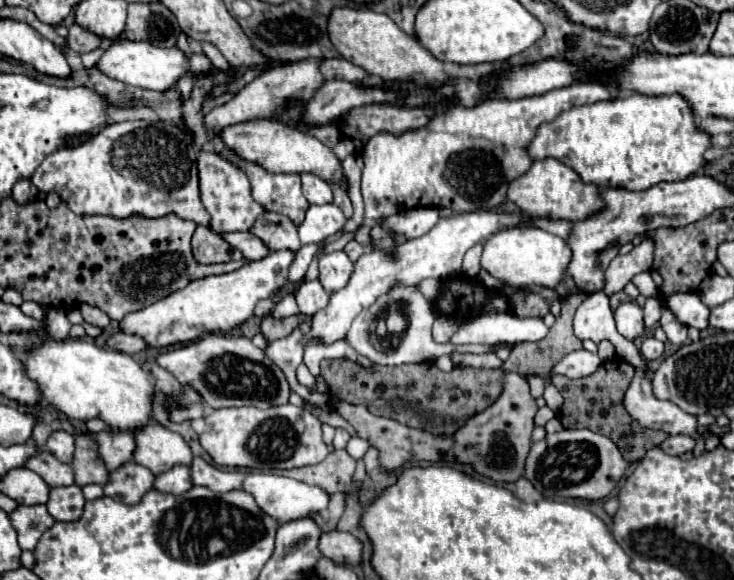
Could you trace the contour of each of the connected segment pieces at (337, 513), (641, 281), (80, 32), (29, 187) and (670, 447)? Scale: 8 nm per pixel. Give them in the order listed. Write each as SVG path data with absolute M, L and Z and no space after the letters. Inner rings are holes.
M342 493L333 495L329 501L328 510L330 512L329 530L335 530L338 519L342 516L346 505L346 497Z
M648 271L636 275L636 277L632 279L632 283L638 287L638 291L640 291L644 297L650 297L650 295L656 295L656 293L658 293L658 287L656 287L656 283L652 281L652 277L650 277Z
M72 25L70 27L70 33L68 33L68 47L72 49L72 51L78 51L78 53L90 53L90 51L94 51L94 49L98 49L100 47L100 37L98 35L94 35L94 33L90 33L90 31L86 31L84 27L80 27L80 25Z
M22 179L20 183L14 185L14 189L12 189L12 199L14 199L16 203L26 203L26 201L32 201L32 199L36 197L36 193L38 193L36 185L32 185L30 179Z
M670 435L670 437L660 445L660 449L666 451L668 455L682 455L682 453L694 449L694 443L696 443L696 441L694 441L692 437L688 437L688 435Z

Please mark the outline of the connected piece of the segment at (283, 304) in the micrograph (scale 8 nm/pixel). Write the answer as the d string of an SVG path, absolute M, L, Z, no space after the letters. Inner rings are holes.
M286 295L278 305L276 305L276 309L274 309L274 317L276 319L282 319L282 317L292 317L292 315L296 315L298 313L298 305L296 305L296 299L294 299L294 295Z

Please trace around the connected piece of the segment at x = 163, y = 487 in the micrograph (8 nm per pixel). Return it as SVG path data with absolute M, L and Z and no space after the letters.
M184 465L172 467L172 471L164 471L164 473L156 475L156 483L154 483L156 491L174 493L174 495L184 493L190 487L192 487L192 483L190 483L190 475L188 475L188 467L184 467Z

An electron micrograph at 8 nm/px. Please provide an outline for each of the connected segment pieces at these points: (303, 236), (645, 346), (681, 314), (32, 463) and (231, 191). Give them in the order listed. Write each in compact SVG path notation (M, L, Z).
M310 205L306 219L300 223L298 233L302 243L322 243L326 237L338 233L346 223L344 213L334 205Z
M646 337L646 339L642 341L640 353L642 353L644 359L658 359L658 357L662 355L662 351L664 351L664 343L662 343L662 341L658 341L658 339L654 339L654 337Z
M676 293L666 301L666 305L674 311L678 321L688 327L702 331L710 325L710 307L704 305L698 293Z
M40 447L40 455L36 459L28 459L28 469L36 471L50 487L58 485L72 485L74 475L68 463L60 463L48 449Z
M202 151L198 155L198 177L200 177L200 199L204 209L210 215L210 229L214 233L234 233L234 231L250 231L252 223L264 213L264 207L252 199L250 183L244 171L236 167L236 163L226 161L224 157Z

